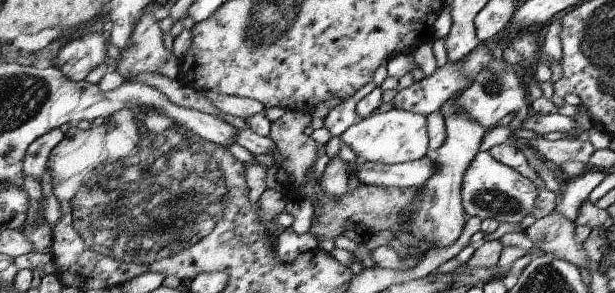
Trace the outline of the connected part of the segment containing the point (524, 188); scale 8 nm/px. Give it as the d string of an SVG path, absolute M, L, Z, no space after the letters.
M482 149L464 171L460 194L467 217L478 216L481 219L494 219L499 223L516 224L531 214L538 203L539 190L529 178L492 158L489 151Z

